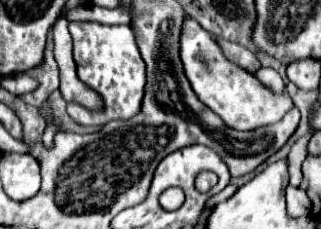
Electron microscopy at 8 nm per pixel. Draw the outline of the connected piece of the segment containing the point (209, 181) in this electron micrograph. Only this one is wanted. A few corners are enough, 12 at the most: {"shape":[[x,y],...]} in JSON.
{"shape":[[204,171],[196,177],[196,189],[208,191],[218,177]]}

